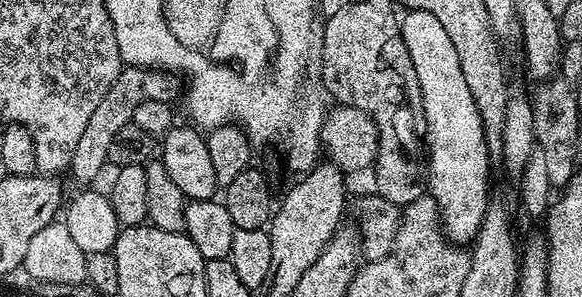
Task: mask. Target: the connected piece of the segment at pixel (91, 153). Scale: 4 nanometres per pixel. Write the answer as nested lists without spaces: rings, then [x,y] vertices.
[[[131,66],[121,67],[118,78],[114,78],[114,86],[106,90],[102,102],[98,102],[98,107],[94,114],[90,114],[90,123],[86,130],[82,130],[82,138],[78,138],[78,146],[74,146],[70,173],[80,186],[88,186],[91,180],[96,180],[100,176],[100,171],[108,164],[107,154],[111,140],[122,126],[133,123],[132,115],[137,110],[138,104],[144,100],[164,100],[174,101],[176,95],[182,92],[182,80],[179,75],[162,72],[154,68],[134,68]]]

